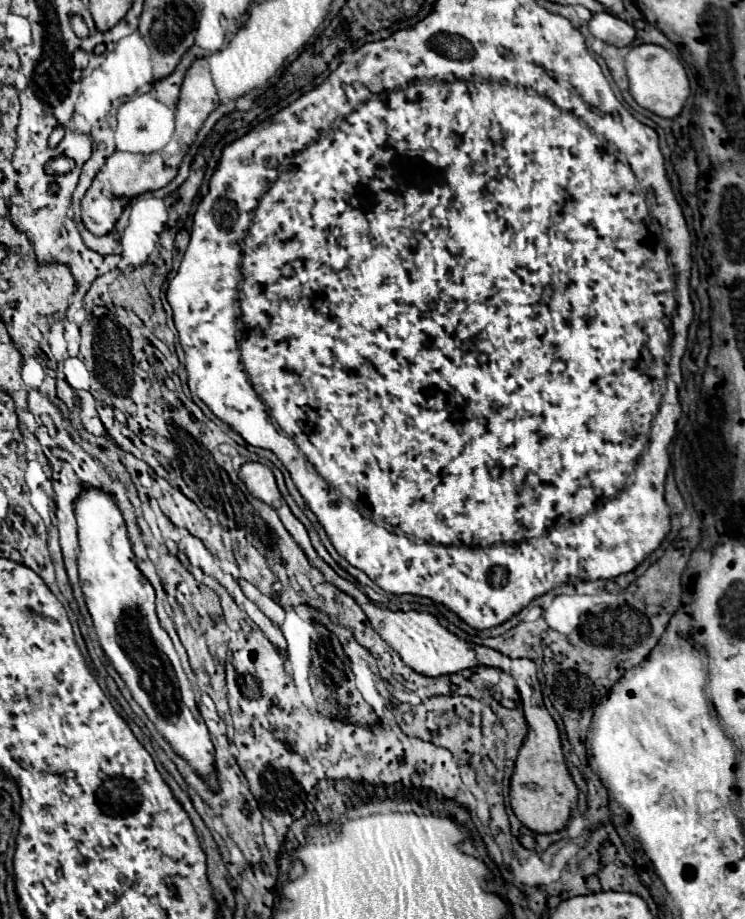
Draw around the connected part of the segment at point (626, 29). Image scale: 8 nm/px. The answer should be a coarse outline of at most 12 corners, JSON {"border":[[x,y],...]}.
{"border":[[608,12],[594,14],[588,28],[612,46],[632,44],[636,32]]}

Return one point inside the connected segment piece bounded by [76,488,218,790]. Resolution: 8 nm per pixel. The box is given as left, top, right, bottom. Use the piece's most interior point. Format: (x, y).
(121, 602)

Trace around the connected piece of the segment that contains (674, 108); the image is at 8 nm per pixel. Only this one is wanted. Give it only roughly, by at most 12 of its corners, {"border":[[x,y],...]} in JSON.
{"border":[[634,46],[626,56],[630,94],[674,118],[690,94],[670,50]]}

